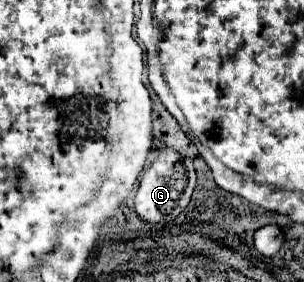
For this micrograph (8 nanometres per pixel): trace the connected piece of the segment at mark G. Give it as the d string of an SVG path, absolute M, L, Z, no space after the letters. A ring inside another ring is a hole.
M165 147L141 175L139 191L135 197L135 209L141 215L141 219L149 221L151 225L169 225L189 205L195 185L197 185L197 175L193 159L183 157L175 149Z

